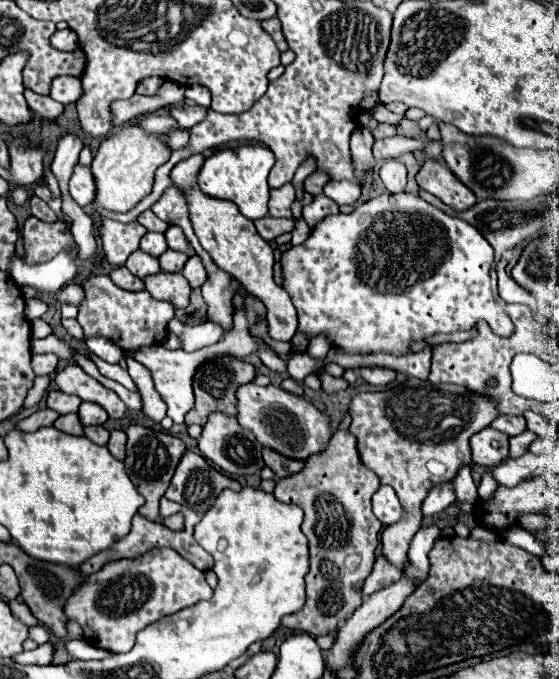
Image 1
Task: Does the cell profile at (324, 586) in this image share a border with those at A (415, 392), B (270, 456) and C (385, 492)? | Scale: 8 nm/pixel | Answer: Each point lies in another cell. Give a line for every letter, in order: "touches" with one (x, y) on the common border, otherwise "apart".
A: touches (359, 458)
B: touches (293, 473)
C: touches (372, 509)

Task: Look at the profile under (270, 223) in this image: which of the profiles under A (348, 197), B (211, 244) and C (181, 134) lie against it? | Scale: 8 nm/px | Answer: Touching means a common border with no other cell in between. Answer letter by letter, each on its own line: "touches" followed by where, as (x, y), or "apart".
A: apart
B: touches (259, 232)
C: apart

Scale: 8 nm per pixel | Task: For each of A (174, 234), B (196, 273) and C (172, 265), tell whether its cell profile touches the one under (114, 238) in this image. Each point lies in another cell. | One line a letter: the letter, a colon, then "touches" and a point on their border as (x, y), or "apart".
A: apart
B: apart
C: apart

